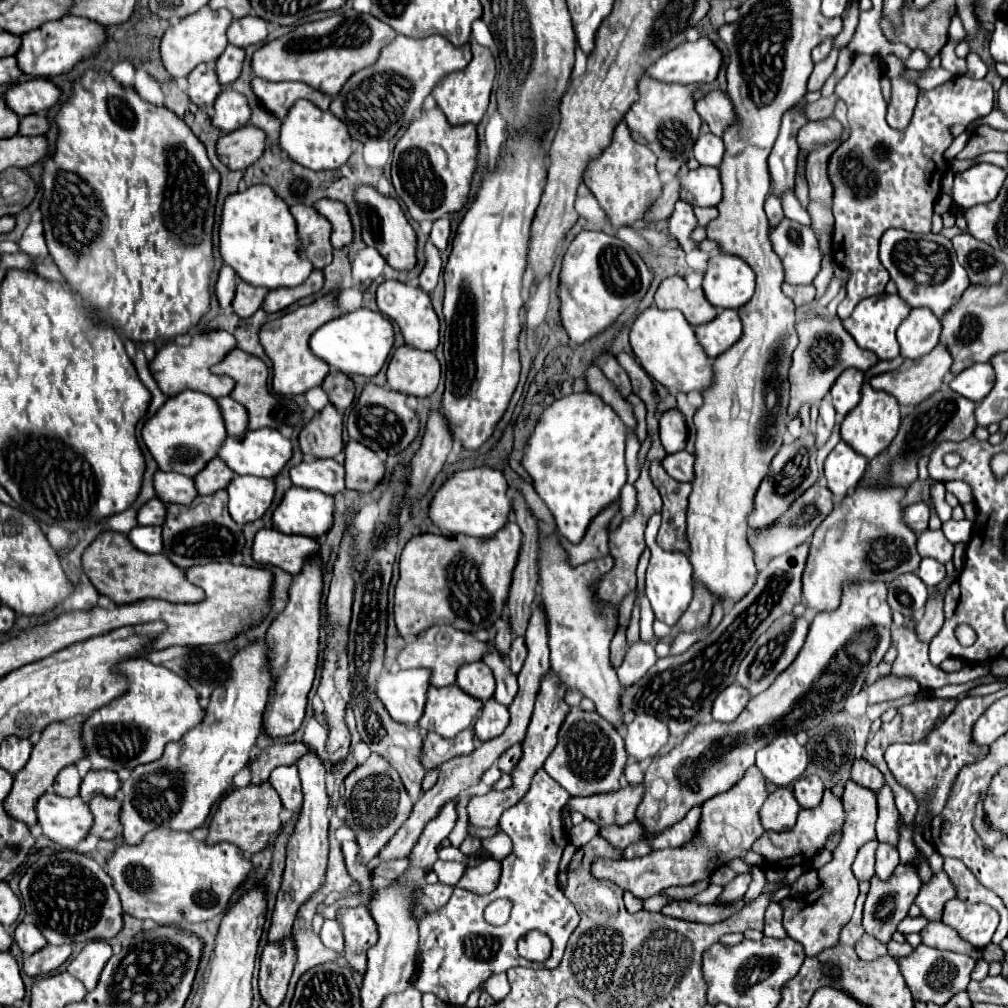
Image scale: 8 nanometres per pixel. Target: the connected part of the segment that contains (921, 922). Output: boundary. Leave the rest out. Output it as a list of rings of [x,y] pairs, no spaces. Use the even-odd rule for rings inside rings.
[[[906,916],[906,918],[898,924],[898,932],[902,932],[902,934],[908,934],[908,932],[920,932],[926,924],[928,924],[928,920],[926,920],[924,916],[918,916],[918,918]]]

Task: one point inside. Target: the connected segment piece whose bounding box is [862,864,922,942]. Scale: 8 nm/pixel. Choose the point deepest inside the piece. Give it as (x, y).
(887, 903)

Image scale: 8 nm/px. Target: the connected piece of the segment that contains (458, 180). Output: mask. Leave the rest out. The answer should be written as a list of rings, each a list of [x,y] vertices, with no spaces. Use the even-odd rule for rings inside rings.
[[[438,106],[424,110],[420,118],[410,122],[394,148],[392,184],[414,220],[434,222],[444,214],[462,210],[468,200],[470,182],[476,168],[476,144],[476,126],[452,126]]]

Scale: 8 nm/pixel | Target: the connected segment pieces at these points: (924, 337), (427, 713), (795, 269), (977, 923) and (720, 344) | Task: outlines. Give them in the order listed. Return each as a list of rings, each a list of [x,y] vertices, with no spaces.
[[[912,308],[896,332],[902,358],[916,360],[928,354],[938,344],[940,332],[942,324],[928,308]]]
[[[456,684],[444,688],[428,688],[426,708],[418,724],[428,732],[444,738],[454,738],[458,732],[470,728],[476,720],[482,702],[462,692]]]
[[[784,218],[776,228],[770,230],[770,242],[784,264],[786,282],[812,284],[822,260],[812,228]]]
[[[960,898],[944,904],[942,922],[954,928],[974,948],[984,950],[998,926],[998,912],[986,904],[964,904]]]
[[[722,310],[712,322],[696,326],[696,338],[708,358],[720,356],[742,334],[742,324],[736,310]]]

